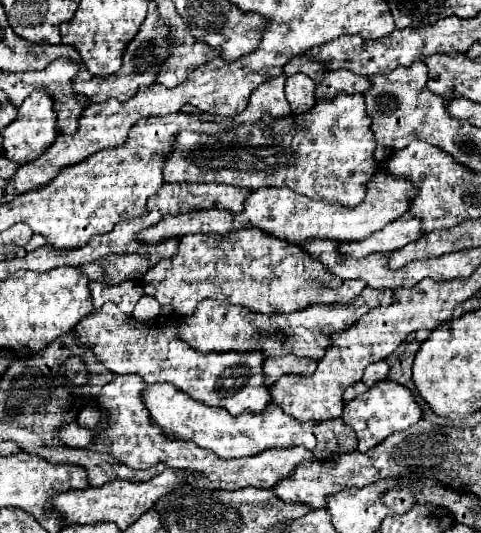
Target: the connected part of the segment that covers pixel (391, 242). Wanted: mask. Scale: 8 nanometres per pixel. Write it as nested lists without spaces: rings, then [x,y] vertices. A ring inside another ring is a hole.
[[[404,213],[400,219],[388,223],[384,229],[370,235],[368,239],[342,243],[340,251],[344,251],[344,255],[354,255],[358,259],[370,253],[392,253],[408,243],[418,241],[422,235],[424,231],[420,229],[420,219],[410,213]]]

